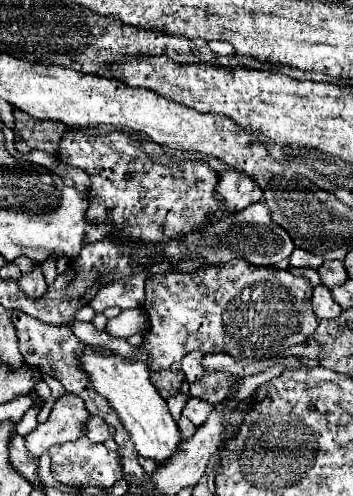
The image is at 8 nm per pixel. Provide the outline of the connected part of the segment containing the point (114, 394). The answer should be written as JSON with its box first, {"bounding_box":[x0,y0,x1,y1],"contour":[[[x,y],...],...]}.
{"bounding_box":[82,346,182,468],"contour":[[[86,346],[86,352],[82,356],[82,366],[86,374],[90,376],[90,384],[94,390],[104,396],[110,406],[120,416],[126,430],[132,434],[132,442],[142,458],[152,458],[156,468],[166,464],[166,460],[178,450],[178,444],[182,440],[180,430],[174,422],[174,418],[168,412],[166,400],[158,394],[154,384],[150,382],[150,374],[144,362],[126,364],[120,356],[100,356],[92,352],[92,346]]]}

